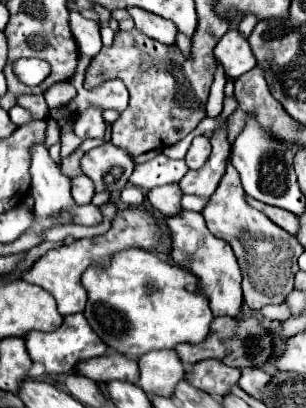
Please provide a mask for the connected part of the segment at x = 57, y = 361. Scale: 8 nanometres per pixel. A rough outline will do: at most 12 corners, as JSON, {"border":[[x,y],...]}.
{"border":[[84,314],[66,316],[54,332],[30,332],[32,362],[48,374],[70,374],[108,346]]}

